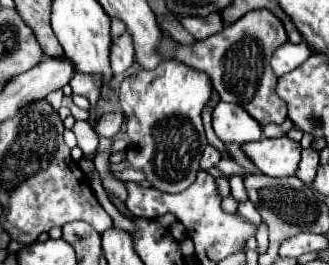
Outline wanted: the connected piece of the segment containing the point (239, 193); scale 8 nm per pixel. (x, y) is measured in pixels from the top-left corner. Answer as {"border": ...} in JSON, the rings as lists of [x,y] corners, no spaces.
{"border":[[[231,175],[230,177],[231,195],[238,201],[247,200],[248,196],[244,189],[243,178],[237,175]]]}

